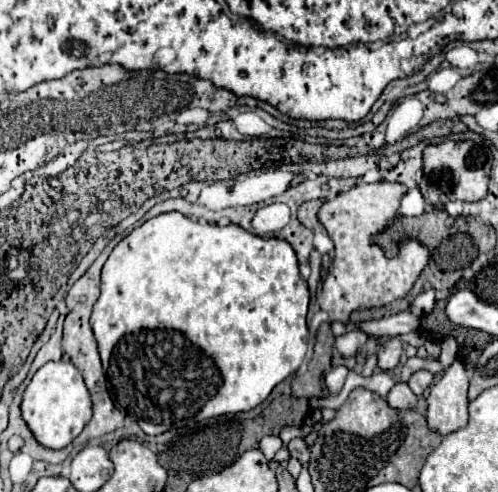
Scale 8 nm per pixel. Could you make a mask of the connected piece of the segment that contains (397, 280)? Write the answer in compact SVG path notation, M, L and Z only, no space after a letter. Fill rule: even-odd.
M375 182L375 184L359 184L337 198L325 202L317 218L325 226L329 238L335 244L335 256L331 270L323 282L323 294L319 306L329 314L331 322L349 322L349 314L355 310L365 310L365 308L379 308L385 306L401 296L405 296L417 276L421 272L403 272L403 268L395 268L395 260L403 260L413 254L429 254L425 246L415 244L413 240L401 244L401 252L395 258L387 258L383 250L373 244L373 236L383 232L387 228L389 220L395 220L399 216L399 204L401 198L405 196L407 186L399 182Z

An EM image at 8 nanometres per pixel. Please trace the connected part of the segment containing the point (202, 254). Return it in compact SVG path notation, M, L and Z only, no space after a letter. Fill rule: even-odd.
M167 212L147 220L113 248L111 256L107 258L101 270L101 296L93 308L91 328L99 344L103 370L111 382L111 392L115 402L141 426L145 434L157 436L171 428L183 428L191 422L201 422L205 418L213 418L221 414L237 414L237 412L253 410L255 406L259 406L269 396L269 392L279 382L283 382L289 374L293 374L305 360L307 338L309 338L309 330L305 324L307 306L309 306L307 282L299 274L295 250L285 240L261 238L235 224L229 224L229 226L201 224L199 220L191 220L179 212ZM209 358L213 360L221 378L209 378Z

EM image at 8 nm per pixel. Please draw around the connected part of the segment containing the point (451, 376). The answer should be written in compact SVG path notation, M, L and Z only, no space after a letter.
M455 360L427 396L427 424L433 432L445 436L467 426L467 388L465 366Z

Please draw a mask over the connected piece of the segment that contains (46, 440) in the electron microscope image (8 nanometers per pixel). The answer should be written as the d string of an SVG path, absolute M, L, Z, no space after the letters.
M65 360L47 362L35 372L31 384L23 392L21 416L41 446L61 450L71 444L91 420L91 398L81 372Z

